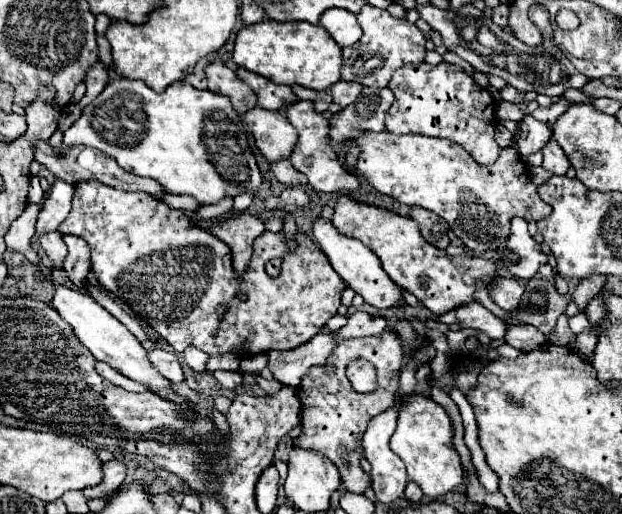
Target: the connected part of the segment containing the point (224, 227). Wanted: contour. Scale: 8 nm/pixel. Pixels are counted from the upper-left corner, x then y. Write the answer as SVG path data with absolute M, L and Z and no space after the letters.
M233 214L229 218L219 220L217 224L213 224L213 228L209 230L211 234L215 234L217 238L221 238L233 252L233 266L239 274L245 272L249 260L251 260L251 246L253 240L265 230L261 218L253 216L253 214Z

